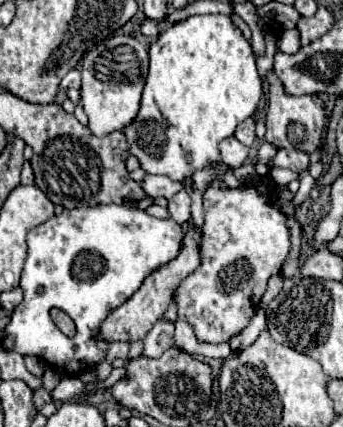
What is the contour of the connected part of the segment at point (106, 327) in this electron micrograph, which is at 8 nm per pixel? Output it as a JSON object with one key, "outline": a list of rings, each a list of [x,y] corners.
{"outline":[[[189,223],[187,233],[183,237],[183,247],[181,247],[179,255],[175,259],[171,259],[169,263],[165,263],[163,267],[159,267],[157,271],[153,271],[143,281],[143,285],[139,287],[139,291],[129,301],[125,301],[121,307],[117,307],[103,321],[103,325],[101,325],[101,337],[107,339],[107,341],[129,341],[129,343],[137,341],[137,339],[143,339],[149,333],[149,329],[161,319],[161,315],[165,313],[165,309],[169,307],[169,301],[173,299],[173,293],[175,293],[177,285],[201,265],[199,247],[201,247],[201,229]]]}

